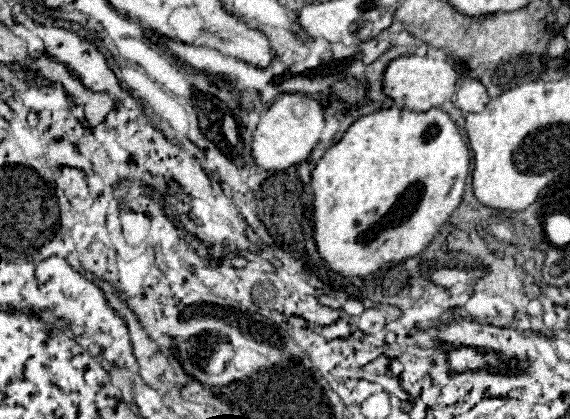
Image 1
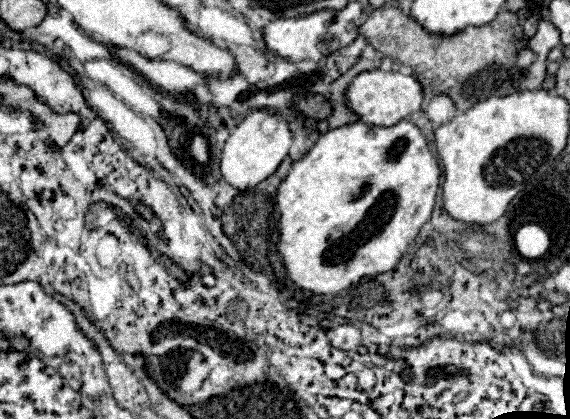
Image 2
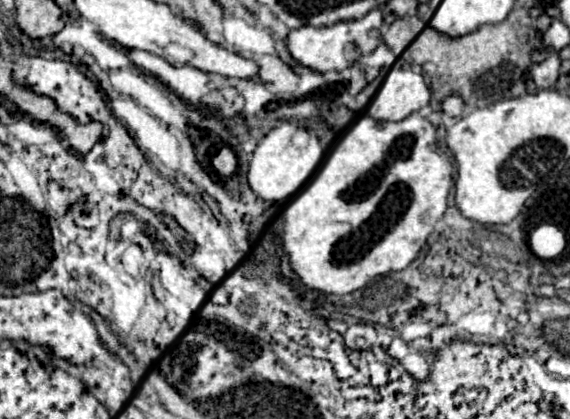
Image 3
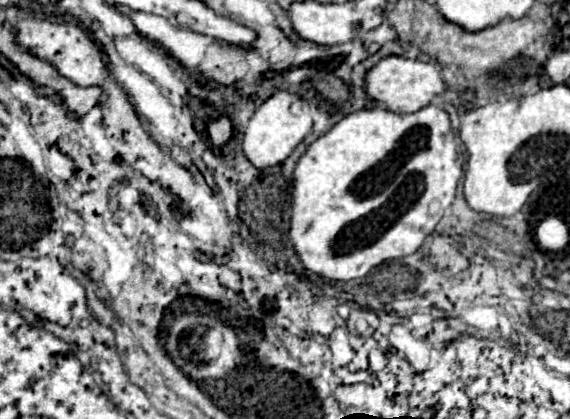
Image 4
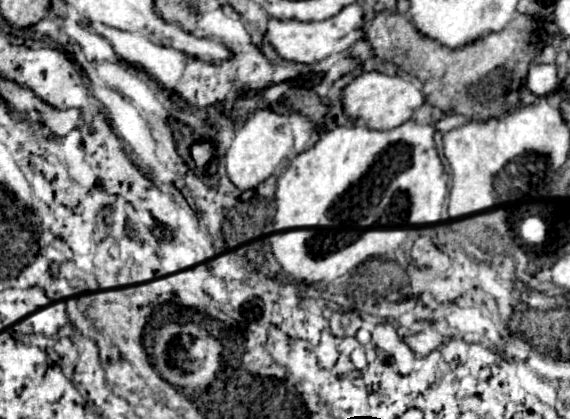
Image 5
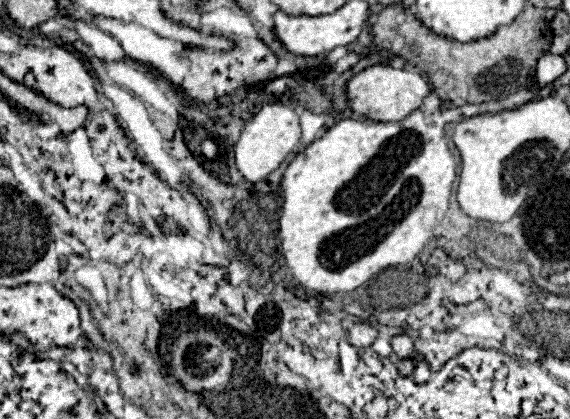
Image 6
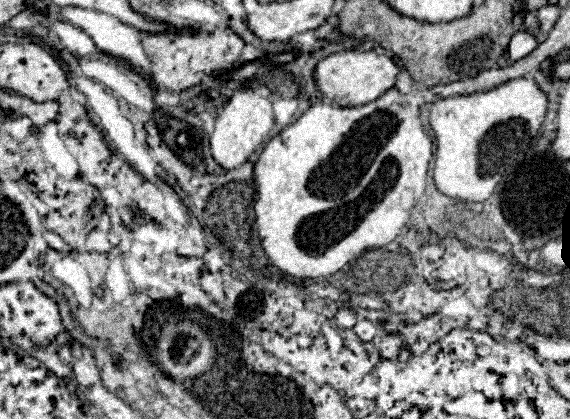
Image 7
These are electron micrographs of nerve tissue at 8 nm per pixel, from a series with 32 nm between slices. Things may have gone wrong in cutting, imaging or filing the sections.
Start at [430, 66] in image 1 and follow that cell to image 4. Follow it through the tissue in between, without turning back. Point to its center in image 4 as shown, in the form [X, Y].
[403, 85]

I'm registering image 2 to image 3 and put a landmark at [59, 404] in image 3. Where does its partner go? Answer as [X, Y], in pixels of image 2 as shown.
[32, 395]

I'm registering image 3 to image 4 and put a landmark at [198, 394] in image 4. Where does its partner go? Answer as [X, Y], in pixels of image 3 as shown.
[194, 413]

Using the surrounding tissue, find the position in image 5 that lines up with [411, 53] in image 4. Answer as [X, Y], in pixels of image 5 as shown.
[392, 68]

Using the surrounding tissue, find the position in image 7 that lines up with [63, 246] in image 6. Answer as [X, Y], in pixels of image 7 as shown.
[43, 240]

